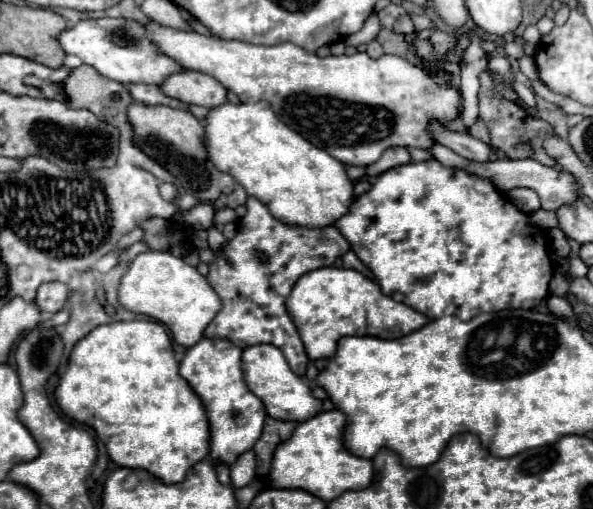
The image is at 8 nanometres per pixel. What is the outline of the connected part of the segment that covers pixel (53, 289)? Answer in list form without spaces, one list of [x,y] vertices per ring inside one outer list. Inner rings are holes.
[[[44,282],[38,288],[36,304],[44,312],[58,312],[66,306],[68,296],[70,296],[70,288],[66,284],[62,284],[62,282]]]

